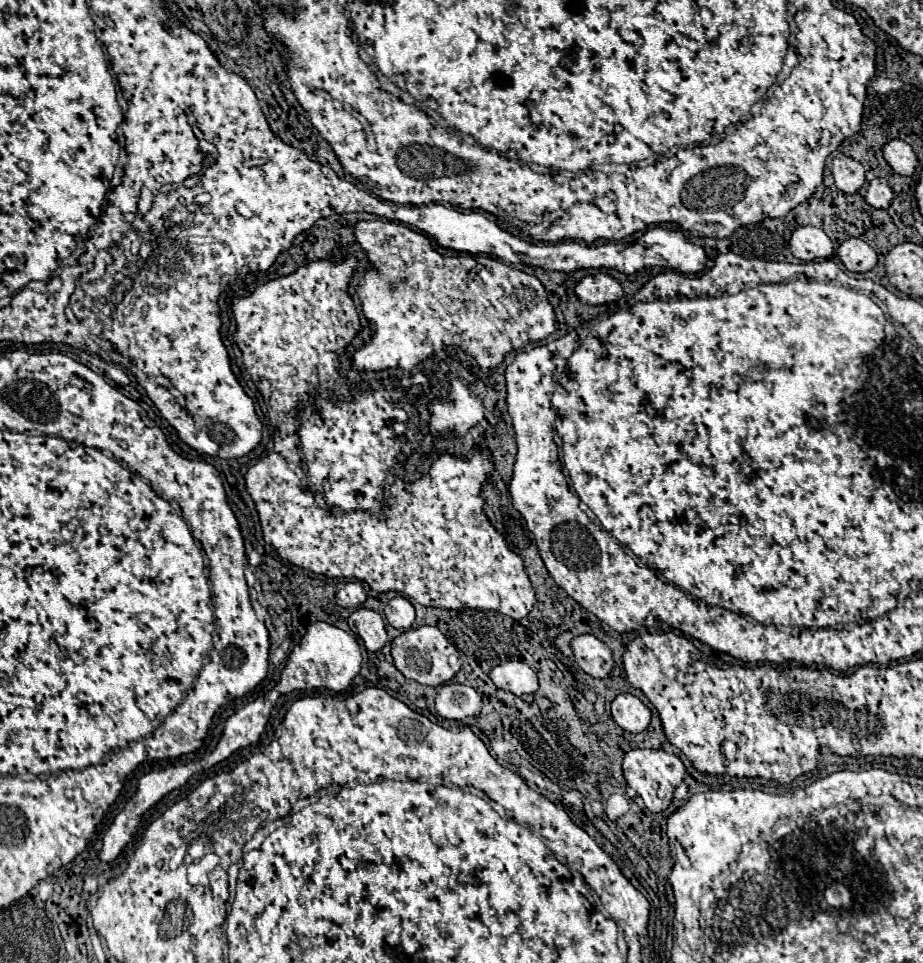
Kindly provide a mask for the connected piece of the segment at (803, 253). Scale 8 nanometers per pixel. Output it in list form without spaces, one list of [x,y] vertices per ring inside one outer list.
[[[814,226],[798,228],[790,238],[790,250],[796,258],[804,262],[810,262],[816,258],[828,258],[834,252],[832,240],[824,234],[824,230]]]

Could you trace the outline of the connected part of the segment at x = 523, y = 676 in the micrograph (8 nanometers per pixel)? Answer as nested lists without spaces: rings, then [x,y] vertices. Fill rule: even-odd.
[[[522,660],[502,662],[502,664],[494,666],[488,672],[488,676],[498,688],[502,688],[506,692],[512,692],[516,696],[534,694],[538,690],[538,676],[536,676],[536,672]]]

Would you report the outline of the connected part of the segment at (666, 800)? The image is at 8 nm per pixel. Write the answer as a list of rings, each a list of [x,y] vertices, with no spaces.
[[[630,750],[626,756],[624,756],[624,762],[622,762],[622,770],[624,770],[624,778],[626,778],[626,784],[632,786],[636,790],[636,794],[642,798],[644,806],[650,810],[650,812],[664,812],[670,802],[672,802],[672,792],[674,788],[682,782],[684,778],[684,764],[678,756],[674,754],[668,754],[664,750]]]

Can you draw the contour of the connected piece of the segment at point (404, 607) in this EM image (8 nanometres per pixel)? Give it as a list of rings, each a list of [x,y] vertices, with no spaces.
[[[396,596],[388,602],[388,606],[384,608],[384,616],[386,620],[394,626],[394,628],[400,628],[400,630],[406,630],[412,626],[414,622],[414,606],[410,604],[408,598],[404,596]]]

